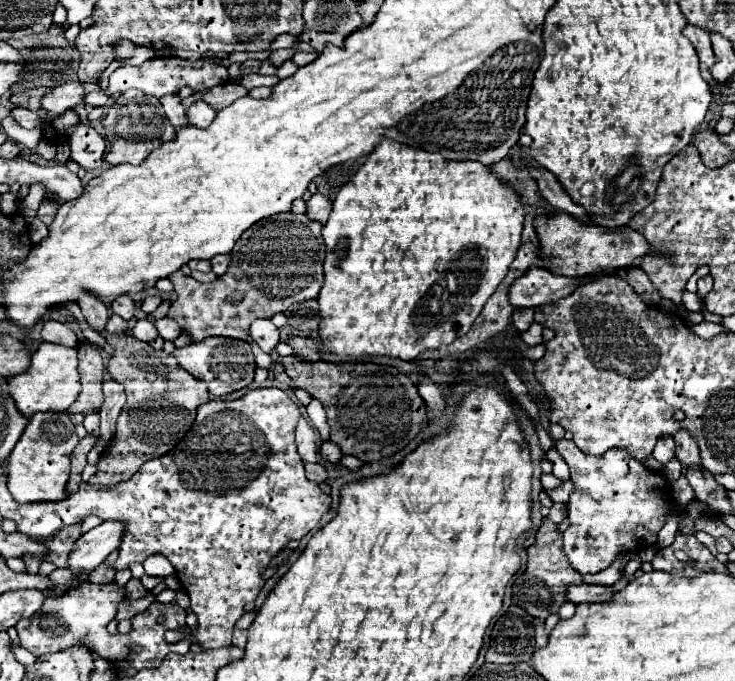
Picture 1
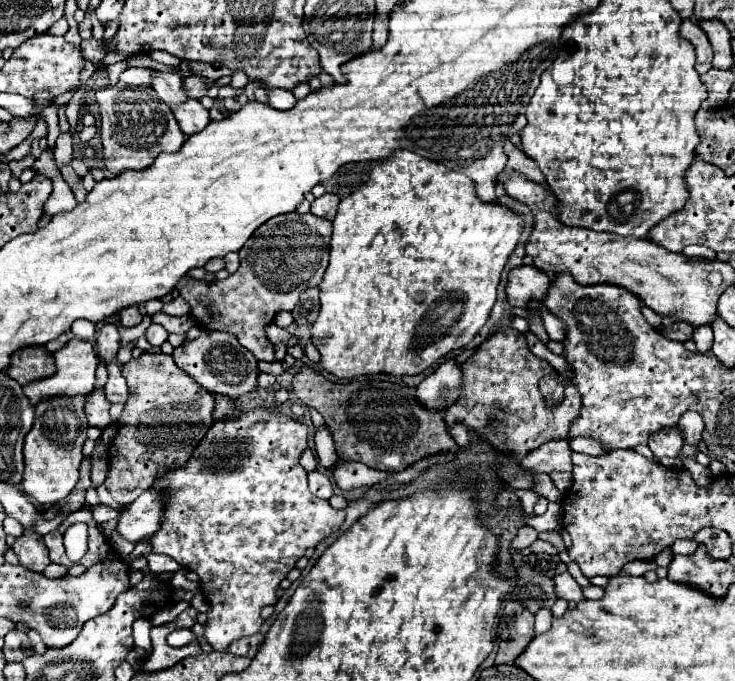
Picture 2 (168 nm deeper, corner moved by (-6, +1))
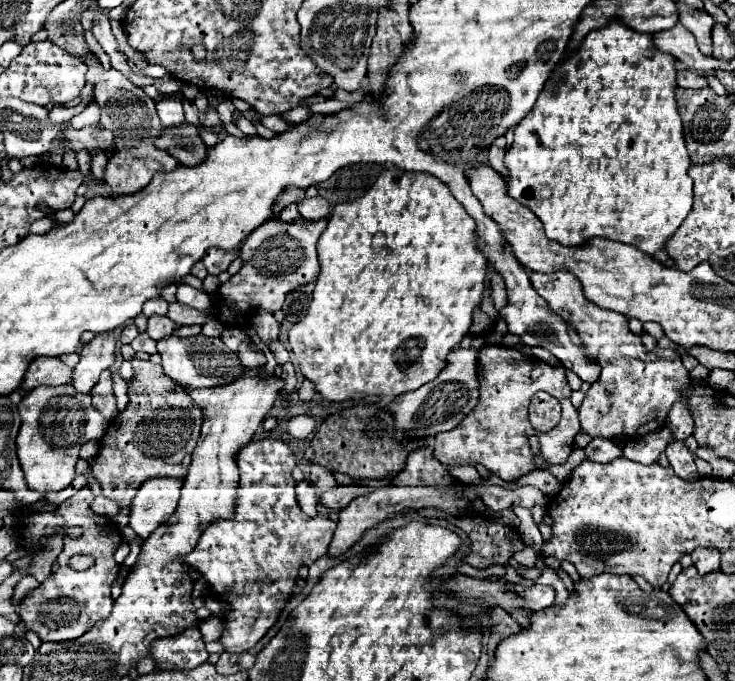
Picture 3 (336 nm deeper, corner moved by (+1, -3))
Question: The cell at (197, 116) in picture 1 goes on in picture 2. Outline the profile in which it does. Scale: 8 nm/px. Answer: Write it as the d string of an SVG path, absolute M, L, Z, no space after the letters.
M187 99L185 103L173 107L173 115L181 127L181 131L189 137L193 133L199 133L207 127L209 111L197 101L197 99Z

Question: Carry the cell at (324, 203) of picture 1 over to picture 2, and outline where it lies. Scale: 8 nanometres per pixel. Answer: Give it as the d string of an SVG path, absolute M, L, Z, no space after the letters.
M325 193L311 203L311 213L317 217L333 221L335 213L337 213L337 205L339 205L339 197L333 193Z

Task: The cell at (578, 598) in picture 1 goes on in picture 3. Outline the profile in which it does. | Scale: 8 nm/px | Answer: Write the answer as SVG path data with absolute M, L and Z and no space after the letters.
M510 585L510 589L514 589L516 593L520 593L526 599L524 609L542 611L542 609L546 609L546 607L550 607L554 603L554 589L546 587L546 585L532 585L532 587Z

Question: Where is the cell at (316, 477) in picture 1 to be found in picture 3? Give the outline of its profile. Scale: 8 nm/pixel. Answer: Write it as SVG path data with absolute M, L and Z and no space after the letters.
M300 481L296 487L296 499L298 499L298 505L302 507L304 513L308 513L308 515L318 513L318 495L316 495L316 489L312 483Z

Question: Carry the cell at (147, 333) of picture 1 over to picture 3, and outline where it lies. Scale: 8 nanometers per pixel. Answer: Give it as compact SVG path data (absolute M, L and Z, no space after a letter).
M140 333L132 343L132 349L134 351L144 351L144 353L156 353L156 341L152 341L150 337L148 337L148 333Z

